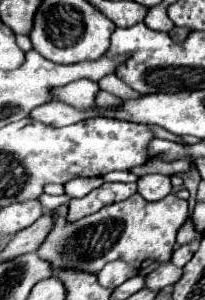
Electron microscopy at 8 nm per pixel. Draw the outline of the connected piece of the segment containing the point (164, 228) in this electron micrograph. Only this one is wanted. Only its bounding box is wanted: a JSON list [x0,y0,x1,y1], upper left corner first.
[36,193,188,273]

